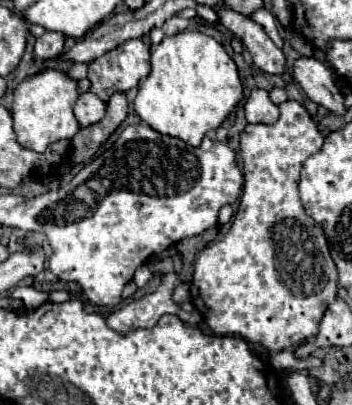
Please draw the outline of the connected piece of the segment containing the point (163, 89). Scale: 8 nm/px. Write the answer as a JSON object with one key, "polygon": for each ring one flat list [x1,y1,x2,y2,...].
{"polygon":[[184,30,152,48,152,72,140,84,134,112,160,134,180,138,190,146,200,146,202,138,228,118,242,96,236,64,224,46,198,30]]}

